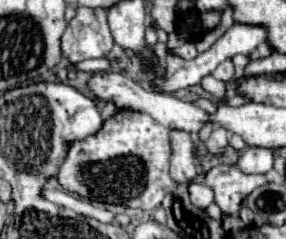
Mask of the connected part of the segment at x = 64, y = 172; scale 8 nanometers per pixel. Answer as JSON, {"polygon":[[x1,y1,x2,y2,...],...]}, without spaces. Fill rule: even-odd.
{"polygon":[[119,110,113,118,103,122,97,134,75,142,69,148,57,180,67,192,75,192,91,200,153,210,163,202,165,194,177,188,169,176,169,152,171,146,167,126,161,126,149,114]]}

